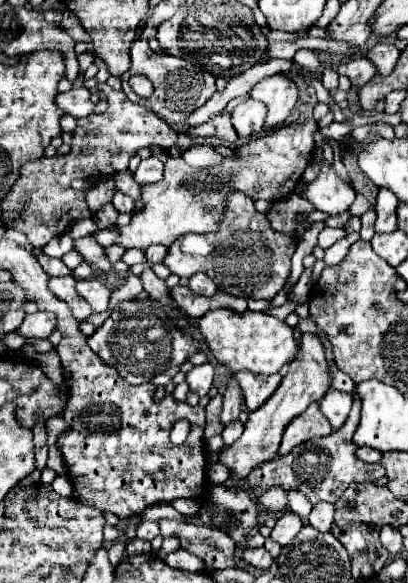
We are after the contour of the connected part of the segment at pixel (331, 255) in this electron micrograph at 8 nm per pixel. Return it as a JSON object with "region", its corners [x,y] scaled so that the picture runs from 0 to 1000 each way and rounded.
{"region":[[[863,398],[863,401],[843,405],[838,412],[828,412],[819,422],[809,422],[809,425],[799,429],[794,453],[799,453],[799,456],[814,456],[814,453],[828,453],[833,446],[843,446],[843,439],[853,436],[858,422],[863,422],[873,412],[882,412],[882,405],[877,405],[873,398]]]}

